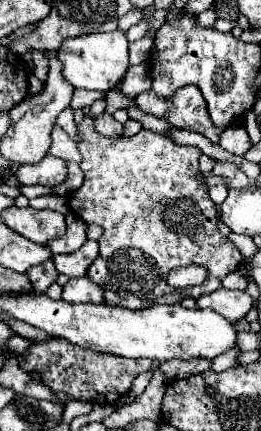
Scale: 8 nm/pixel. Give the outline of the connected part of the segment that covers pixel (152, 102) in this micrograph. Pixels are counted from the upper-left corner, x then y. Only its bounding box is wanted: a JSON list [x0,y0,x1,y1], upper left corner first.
[136,85,228,145]

